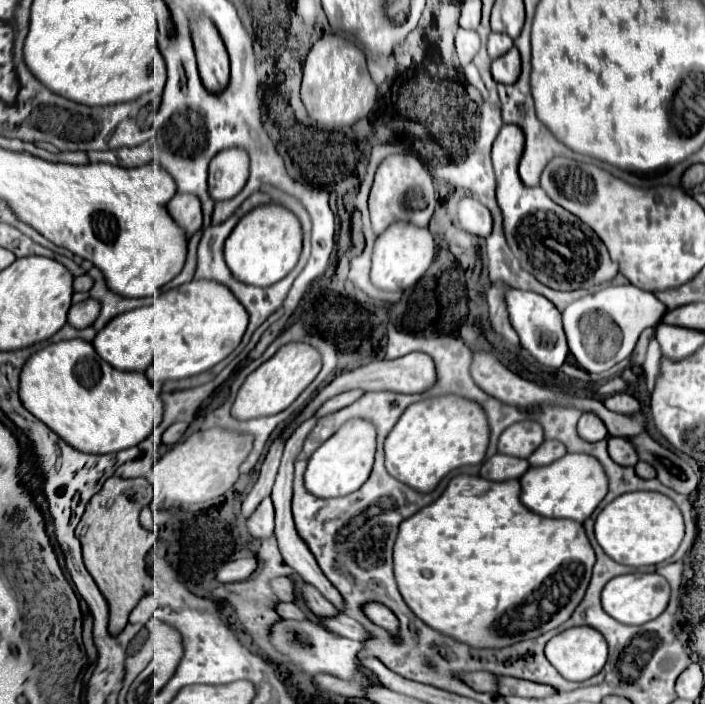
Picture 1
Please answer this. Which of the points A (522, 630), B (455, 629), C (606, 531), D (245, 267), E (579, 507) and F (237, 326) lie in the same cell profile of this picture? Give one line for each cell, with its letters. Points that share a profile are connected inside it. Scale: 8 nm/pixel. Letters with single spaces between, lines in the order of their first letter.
A B
C
D
E
F

